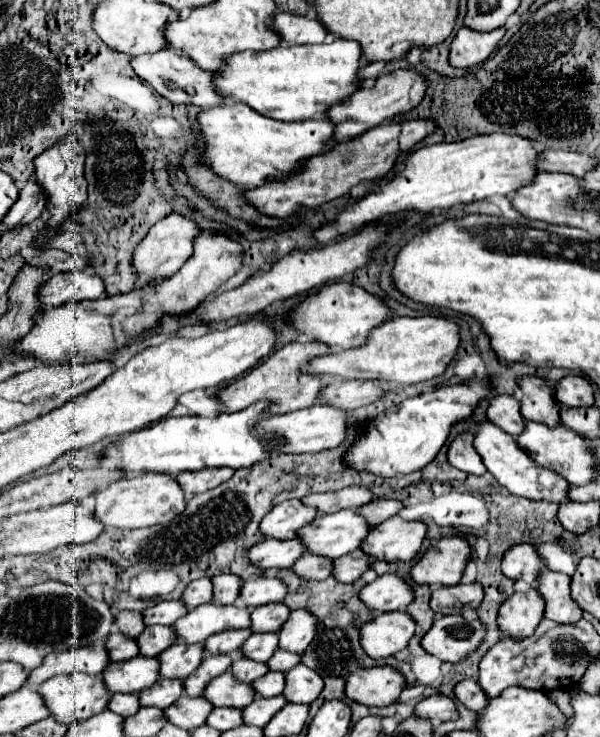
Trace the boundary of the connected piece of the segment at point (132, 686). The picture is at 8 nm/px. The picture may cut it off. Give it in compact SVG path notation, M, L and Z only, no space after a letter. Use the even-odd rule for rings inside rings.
M133 657L129 661L109 663L101 677L111 693L139 693L157 681L159 661L155 657Z

